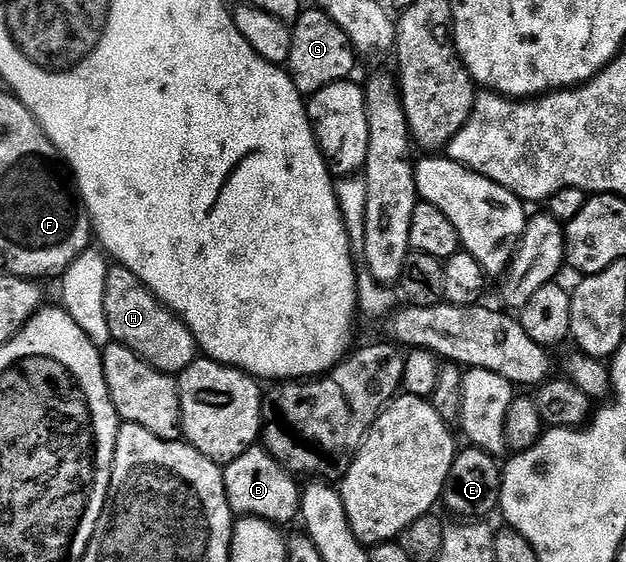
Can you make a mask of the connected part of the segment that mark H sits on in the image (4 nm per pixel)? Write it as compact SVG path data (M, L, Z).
M111 266L105 278L105 318L114 343L133 350L149 366L178 377L200 355L199 343L181 317L169 311L128 268Z

